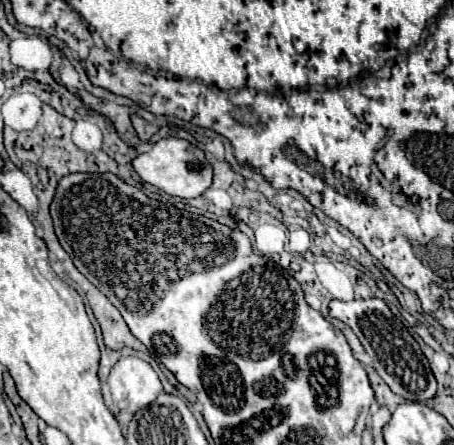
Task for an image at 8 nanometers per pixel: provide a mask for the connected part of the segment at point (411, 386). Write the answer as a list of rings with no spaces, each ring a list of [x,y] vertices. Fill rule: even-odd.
[[[379,298],[351,300],[351,302],[331,300],[329,316],[351,326],[351,330],[357,334],[363,348],[371,356],[373,368],[389,384],[389,388],[395,394],[403,396],[409,402],[425,402],[431,396],[435,396],[437,380],[429,368],[427,358],[423,356],[415,338],[409,334],[407,326],[397,316],[393,316],[393,312],[389,310],[389,306],[383,300],[379,300]]]

